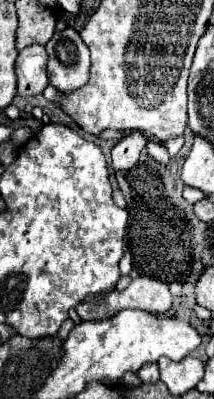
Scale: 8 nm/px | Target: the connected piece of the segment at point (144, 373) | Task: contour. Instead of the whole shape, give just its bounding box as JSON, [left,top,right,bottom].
[137,364,159,382]

